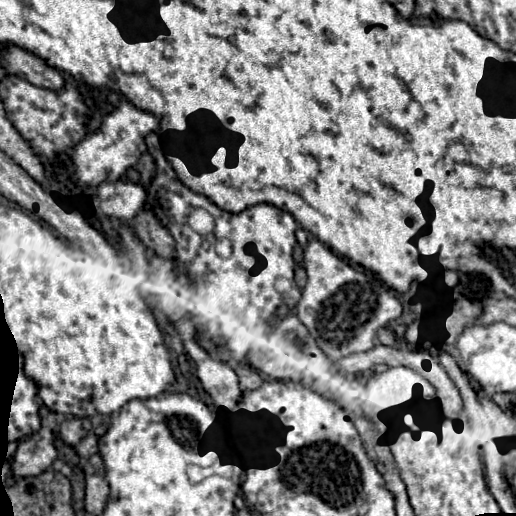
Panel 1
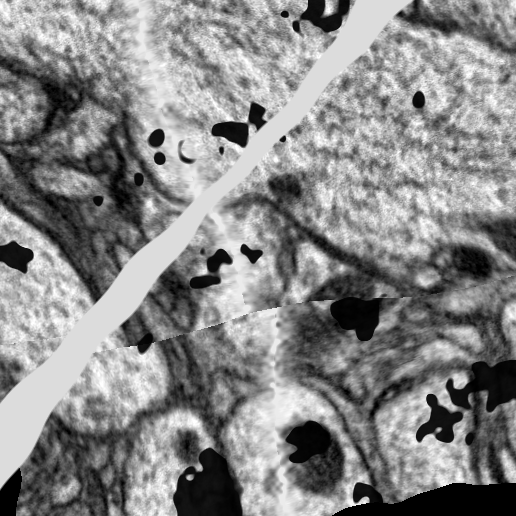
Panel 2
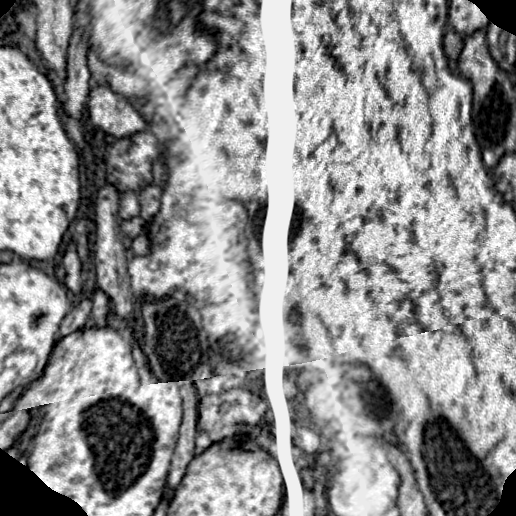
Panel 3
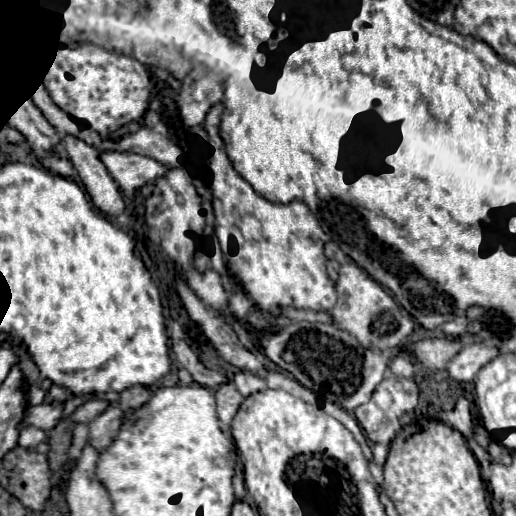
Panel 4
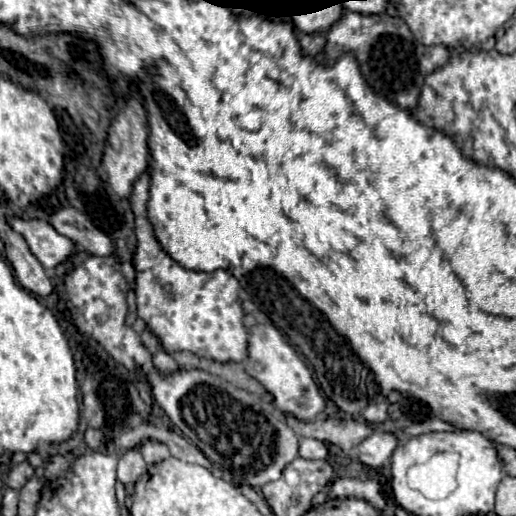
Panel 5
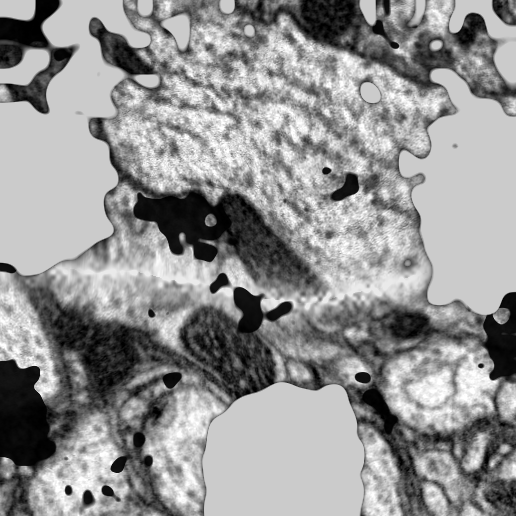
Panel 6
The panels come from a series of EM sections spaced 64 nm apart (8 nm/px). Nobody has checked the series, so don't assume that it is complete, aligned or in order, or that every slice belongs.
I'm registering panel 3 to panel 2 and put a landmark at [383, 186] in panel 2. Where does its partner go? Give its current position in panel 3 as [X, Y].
[345, 281]

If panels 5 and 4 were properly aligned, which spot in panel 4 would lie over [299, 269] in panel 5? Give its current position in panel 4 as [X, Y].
[381, 206]

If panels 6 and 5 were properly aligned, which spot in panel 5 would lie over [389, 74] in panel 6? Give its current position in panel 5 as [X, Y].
[447, 153]

